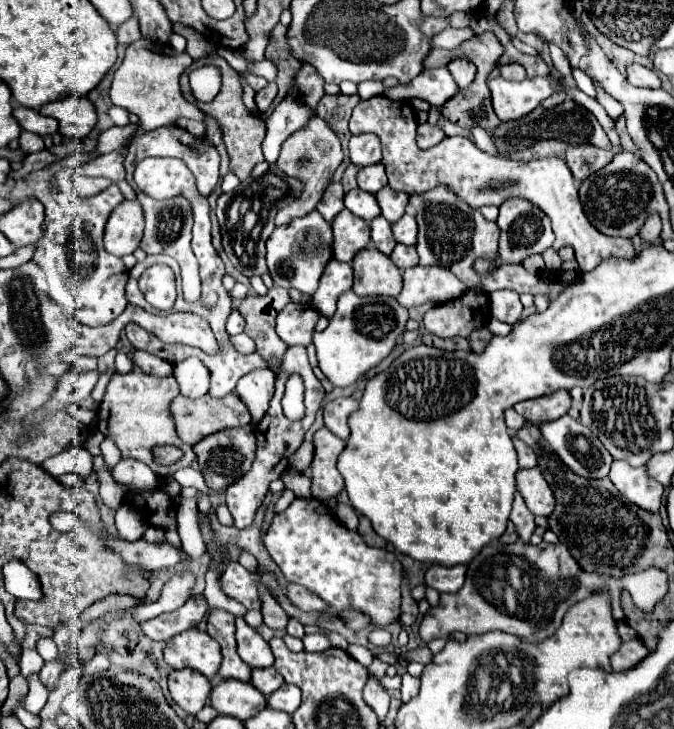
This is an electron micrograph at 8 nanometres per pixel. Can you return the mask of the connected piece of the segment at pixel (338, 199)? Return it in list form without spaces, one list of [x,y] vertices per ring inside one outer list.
[[[331,183],[331,185],[327,187],[323,199],[321,199],[319,205],[317,205],[317,211],[325,217],[325,221],[333,221],[333,217],[335,217],[341,209],[345,209],[345,205],[343,205],[343,195],[345,195],[345,191],[343,191],[341,183]]]

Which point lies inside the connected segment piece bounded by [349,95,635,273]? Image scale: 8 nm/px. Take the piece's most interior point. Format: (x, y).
(480, 179)

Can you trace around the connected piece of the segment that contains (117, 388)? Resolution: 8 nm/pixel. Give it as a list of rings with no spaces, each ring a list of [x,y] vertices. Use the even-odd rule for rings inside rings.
[[[137,365],[129,373],[113,373],[107,393],[97,409],[97,429],[105,437],[113,437],[115,445],[119,447],[123,457],[131,457],[143,461],[151,467],[157,477],[171,477],[177,469],[189,467],[195,459],[195,453],[189,445],[185,445],[175,433],[175,421],[171,417],[169,405],[179,395],[179,385],[173,375],[157,377],[141,371]],[[157,445],[175,445],[183,451],[183,457],[173,465],[161,465],[153,459],[153,447]]]

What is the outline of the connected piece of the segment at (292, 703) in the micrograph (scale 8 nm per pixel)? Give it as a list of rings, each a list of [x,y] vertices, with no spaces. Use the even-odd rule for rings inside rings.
[[[281,685],[271,697],[267,697],[267,705],[277,711],[295,713],[301,705],[301,689],[297,685]]]

